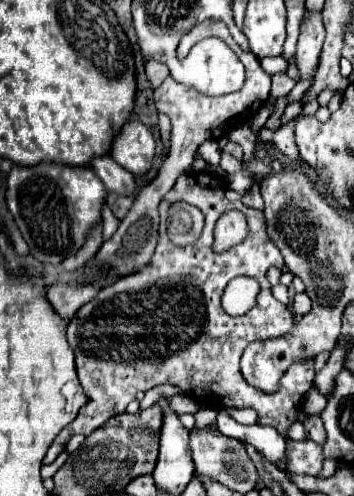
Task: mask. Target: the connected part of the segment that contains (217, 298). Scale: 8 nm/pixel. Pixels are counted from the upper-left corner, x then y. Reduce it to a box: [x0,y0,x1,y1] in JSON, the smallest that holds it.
[43,172,315,464]

